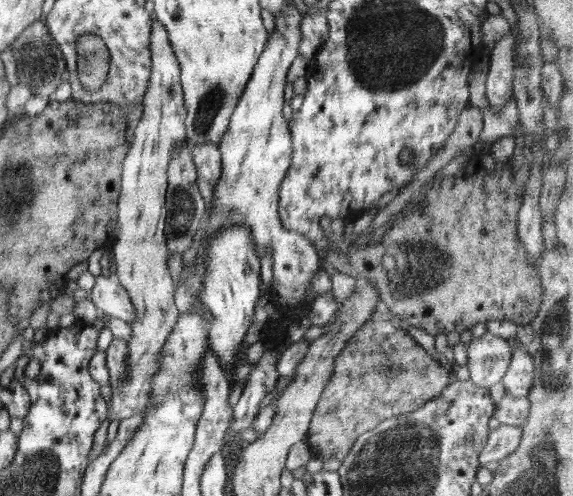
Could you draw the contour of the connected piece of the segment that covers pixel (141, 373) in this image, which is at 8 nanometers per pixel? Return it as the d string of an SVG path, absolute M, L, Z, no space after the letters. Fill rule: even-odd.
M153 17L151 27L151 76L144 96L143 114L134 131L134 141L122 166L122 186L118 203L118 220L113 244L116 275L125 287L131 303L135 307L135 320L131 324L129 336L125 382L112 388L111 407L107 419L125 419L149 405L151 383L160 371L163 347L177 323L179 310L175 306L173 294L176 292L173 277L169 272L169 250L167 250L165 196L167 191L167 168L174 149L185 143L184 125L187 109L183 102L181 67L171 47L167 29Z

